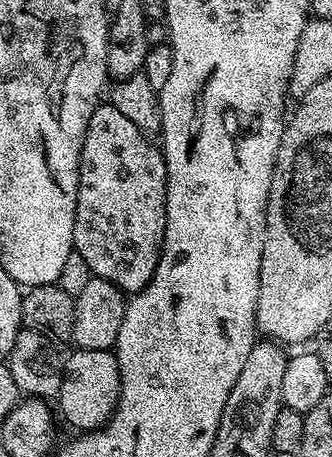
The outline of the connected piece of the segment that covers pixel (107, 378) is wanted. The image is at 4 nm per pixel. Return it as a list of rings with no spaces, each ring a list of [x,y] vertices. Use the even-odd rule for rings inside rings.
[[[72,349],[71,355],[66,355],[63,363],[63,379],[61,380],[61,392],[57,399],[59,410],[63,418],[71,426],[76,426],[76,431],[90,432],[107,425],[116,406],[119,404],[119,365],[111,350],[81,350]]]

